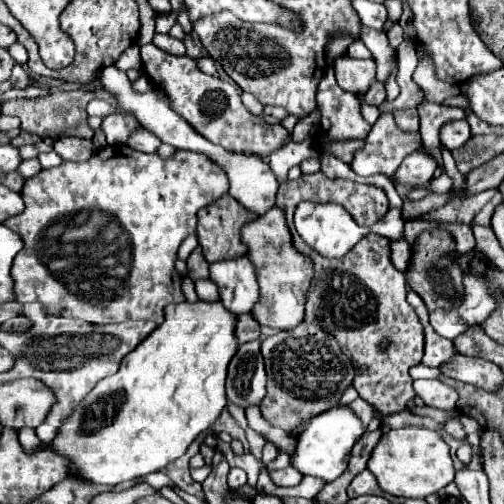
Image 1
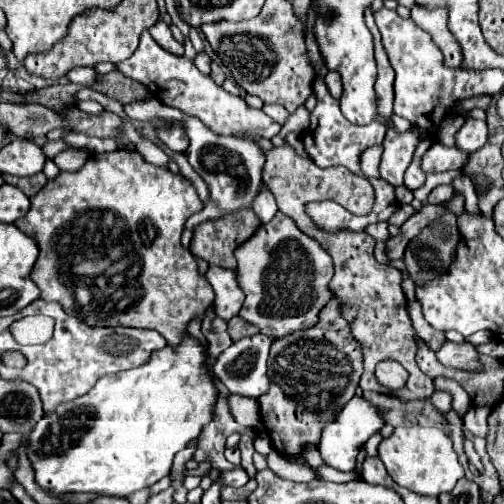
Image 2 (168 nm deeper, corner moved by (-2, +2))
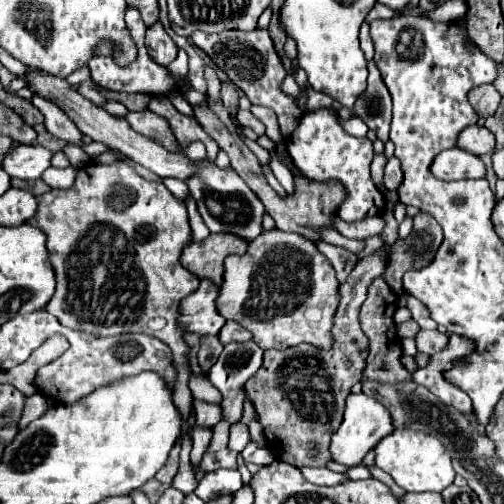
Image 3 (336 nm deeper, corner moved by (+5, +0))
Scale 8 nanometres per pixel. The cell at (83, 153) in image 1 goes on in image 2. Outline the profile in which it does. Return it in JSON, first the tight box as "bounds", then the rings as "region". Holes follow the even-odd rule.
{"bounds":[54,148,88,170],"region":[[[70,148],[70,150],[64,150],[60,152],[56,158],[54,158],[54,164],[60,168],[60,170],[78,170],[84,160],[88,160],[88,152],[86,150],[76,150],[76,148]]]}

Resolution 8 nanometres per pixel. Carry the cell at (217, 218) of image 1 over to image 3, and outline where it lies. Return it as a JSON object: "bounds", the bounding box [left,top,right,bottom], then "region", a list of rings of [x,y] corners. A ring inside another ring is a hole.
{"bounds":[181,234,247,284],"region":[[[209,234],[203,242],[191,242],[183,248],[181,264],[199,278],[209,278],[215,284],[221,284],[225,256],[243,254],[247,244],[245,238],[237,238],[235,234]]]}

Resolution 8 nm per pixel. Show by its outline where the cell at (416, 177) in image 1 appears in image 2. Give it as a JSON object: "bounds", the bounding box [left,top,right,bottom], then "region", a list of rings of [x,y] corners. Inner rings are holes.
{"bounds":[422,142,470,174],"region":[[[436,142],[422,160],[422,168],[426,174],[432,172],[446,172],[446,170],[462,170],[470,160],[468,152],[462,152],[456,146],[444,146]]]}

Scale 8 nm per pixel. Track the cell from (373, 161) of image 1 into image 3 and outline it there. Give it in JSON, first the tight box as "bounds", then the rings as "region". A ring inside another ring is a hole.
{"bounds":[383,156,403,190],"region":[[[391,156],[391,158],[387,160],[385,178],[383,178],[387,190],[397,190],[399,184],[401,184],[401,178],[403,178],[403,174],[401,174],[401,162],[397,162],[397,158]]]}

